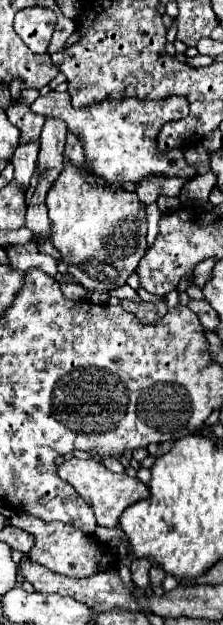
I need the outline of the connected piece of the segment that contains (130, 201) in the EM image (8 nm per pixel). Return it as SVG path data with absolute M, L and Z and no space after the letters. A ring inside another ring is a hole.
M64 158L62 172L60 176L52 182L48 194L46 194L46 206L48 214L54 222L52 226L52 244L60 250L62 260L68 262L68 272L74 274L80 284L86 290L98 290L98 292L108 292L114 290L122 284L126 284L128 276L136 270L140 258L146 254L146 206L138 200L136 192L124 190L120 184L110 184L104 180L104 184L90 184L86 180L88 168L74 166L68 158Z

